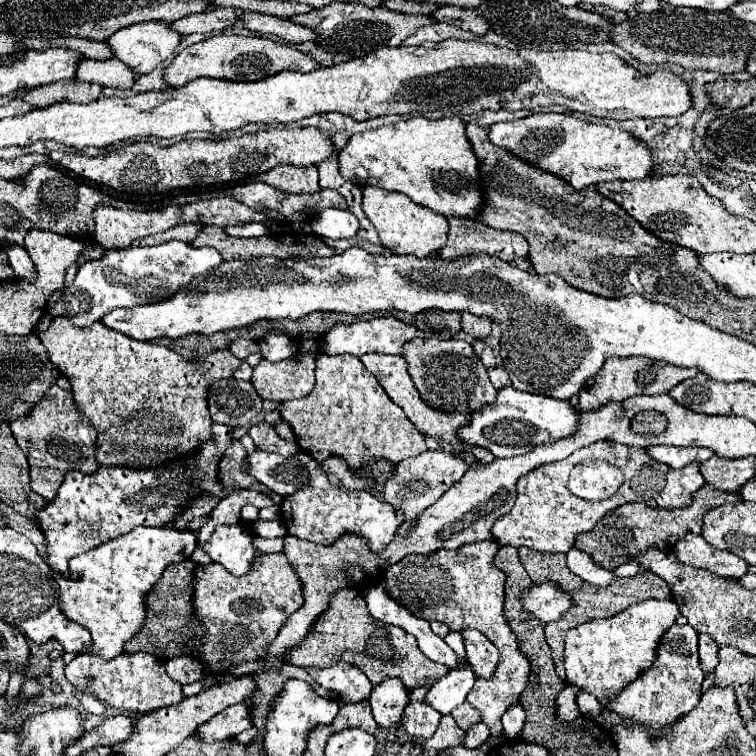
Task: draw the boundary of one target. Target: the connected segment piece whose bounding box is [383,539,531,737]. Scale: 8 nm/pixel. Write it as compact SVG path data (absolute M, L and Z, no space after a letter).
M493 539L479 541L475 545L463 545L457 551L431 553L431 557L405 557L399 565L391 565L383 577L383 585L389 595L407 607L413 615L427 621L445 623L451 631L477 629L481 631L501 653L499 665L491 679L477 677L467 701L481 713L481 721L489 727L491 735L499 737L501 715L519 703L519 695L529 683L531 665L521 653L517 635L511 631L503 615L503 589L507 575L493 565L493 557L499 545Z

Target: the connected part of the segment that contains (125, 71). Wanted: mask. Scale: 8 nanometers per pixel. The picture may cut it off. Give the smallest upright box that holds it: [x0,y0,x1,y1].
[75,59,137,89]

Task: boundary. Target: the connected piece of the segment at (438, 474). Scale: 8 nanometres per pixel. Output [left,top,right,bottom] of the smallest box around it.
[385,449,467,533]

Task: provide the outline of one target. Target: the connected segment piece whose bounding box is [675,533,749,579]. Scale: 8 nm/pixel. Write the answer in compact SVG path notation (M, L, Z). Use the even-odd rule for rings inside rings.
M687 533L675 543L675 555L681 563L709 569L721 577L739 579L747 573L747 563L729 551L715 549L701 535Z

